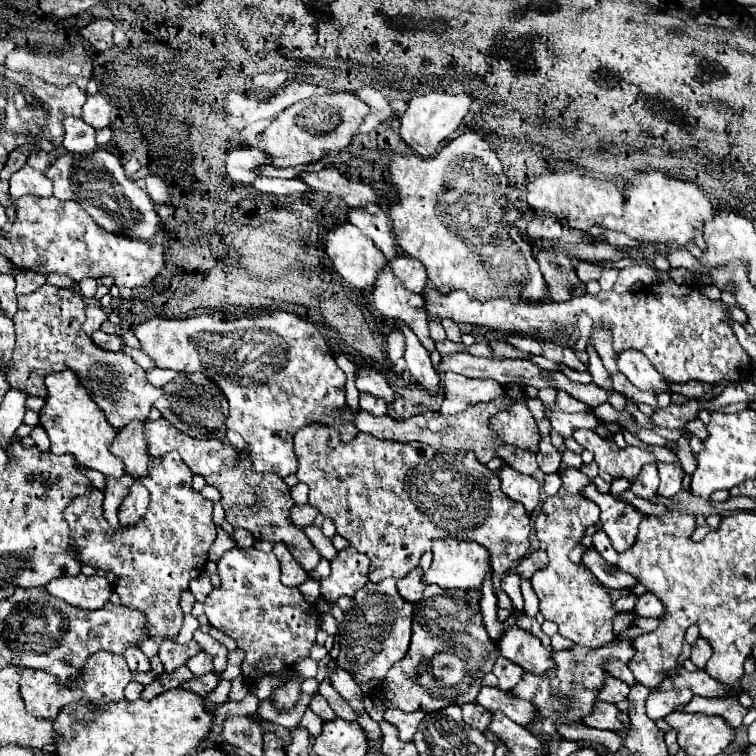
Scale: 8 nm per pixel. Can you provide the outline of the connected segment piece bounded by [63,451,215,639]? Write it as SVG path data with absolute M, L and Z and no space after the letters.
M171 451L163 457L151 459L149 461L149 471L141 479L145 489L151 495L149 509L139 523L133 527L111 527L107 519L103 517L103 493L97 487L91 487L89 493L75 497L63 511L63 519L69 525L69 537L71 537L71 547L79 555L79 561L89 567L99 567L103 571L113 571L115 573L115 589L121 597L121 605L129 609L139 609L145 613L147 619L147 635L161 637L161 639L175 639L181 625L183 625L183 611L179 607L181 593L189 589L189 581L199 577L205 569L207 563L207 553L209 547L215 541L215 523L213 523L213 503L203 499L201 493L191 489L191 477L193 473L177 451Z

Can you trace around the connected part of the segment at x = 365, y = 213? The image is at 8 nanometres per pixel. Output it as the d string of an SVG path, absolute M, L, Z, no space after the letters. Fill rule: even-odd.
M367 203L365 207L351 207L347 211L347 219L361 229L361 233L369 235L373 243L383 251L387 261L395 257L395 239L393 231L389 229L389 219L383 209L375 203Z

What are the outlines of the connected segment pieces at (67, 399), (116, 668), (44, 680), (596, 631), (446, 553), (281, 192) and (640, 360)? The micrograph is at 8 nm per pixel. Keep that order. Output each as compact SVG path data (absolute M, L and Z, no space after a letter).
M71 369L51 373L45 377L45 387L47 397L45 407L39 413L39 425L51 439L51 451L55 455L71 453L79 463L101 471L105 477L119 479L121 475L125 475L121 459L109 453L109 443L113 443L117 431L107 423L105 413L99 409L99 405L85 393L85 387L79 383L77 373Z
M97 651L87 661L85 667L81 667L81 677L77 679L85 701L91 703L117 703L123 699L123 689L131 681L131 671L121 655L113 655L109 651Z
M25 669L21 671L19 687L21 687L21 695L25 697L25 707L33 717L37 719L55 717L55 713L45 713L45 691L47 691L47 697L49 693L51 695L61 693L61 685L53 675L37 669Z
M561 469L557 475L563 481L559 493L547 497L535 517L535 535L547 545L545 551L549 555L549 565L543 571L537 571L531 577L531 583L539 597L539 611L543 613L543 617L547 621L557 623L559 633L565 639L571 639L573 643L583 647L597 649L615 639L613 599L583 563L569 561L569 551L581 543L587 533L587 527L599 521L599 507L595 503L589 503L587 499L581 499L579 495L579 489L591 483L587 475L583 475L579 469Z
M435 539L431 553L433 553L433 563L421 577L425 585L439 585L445 589L465 589L465 591L479 589L481 579L485 577L487 571L491 571L489 555L485 547L481 547L479 543L465 543L459 539Z
M259 177L255 181L255 189L273 193L275 197L289 197L289 199L305 199L305 193L309 191L307 185L299 179L269 179L269 177Z
M627 349L617 353L615 359L617 359L619 373L623 373L627 381L631 381L637 389L649 391L655 395L669 391L667 381L661 375L657 375L657 371L653 371L653 365L649 363L649 359L645 359L645 355L641 355L639 351Z

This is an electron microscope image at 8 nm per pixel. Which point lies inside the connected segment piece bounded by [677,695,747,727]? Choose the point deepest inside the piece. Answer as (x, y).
(730, 709)

